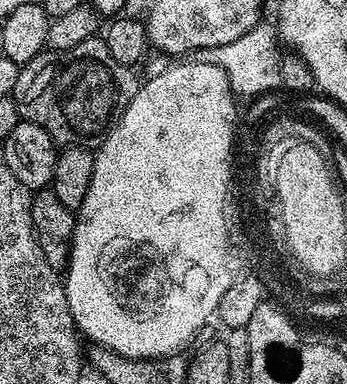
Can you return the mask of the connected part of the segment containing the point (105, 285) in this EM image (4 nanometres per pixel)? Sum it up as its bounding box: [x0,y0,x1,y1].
[63,60,232,358]

